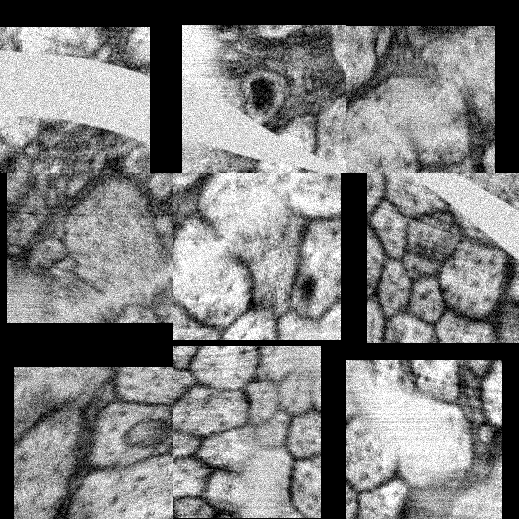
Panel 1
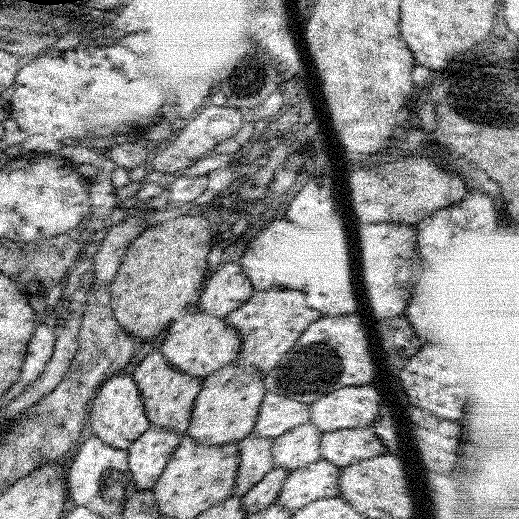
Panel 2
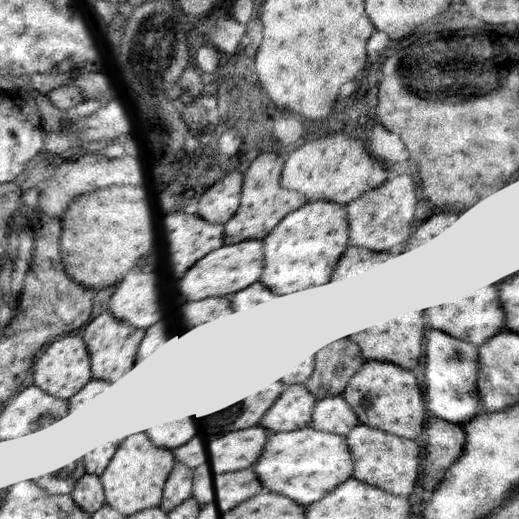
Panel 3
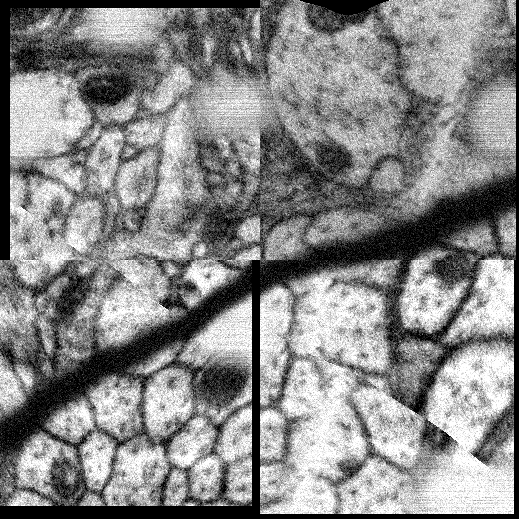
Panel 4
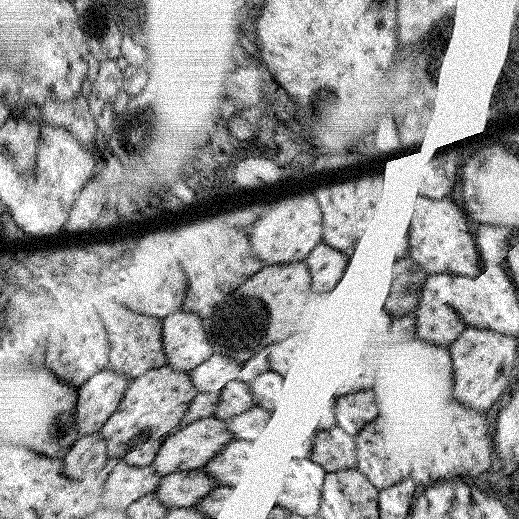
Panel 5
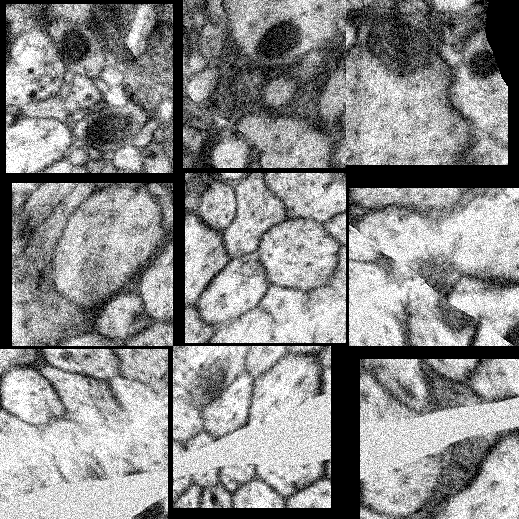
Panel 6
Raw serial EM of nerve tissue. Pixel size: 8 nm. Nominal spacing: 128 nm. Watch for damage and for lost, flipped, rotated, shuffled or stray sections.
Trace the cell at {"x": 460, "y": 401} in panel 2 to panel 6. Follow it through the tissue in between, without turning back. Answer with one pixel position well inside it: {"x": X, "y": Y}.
{"x": 376, "y": 341}

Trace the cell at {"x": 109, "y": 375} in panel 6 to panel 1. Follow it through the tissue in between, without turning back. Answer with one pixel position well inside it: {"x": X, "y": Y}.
{"x": 219, "y": 295}

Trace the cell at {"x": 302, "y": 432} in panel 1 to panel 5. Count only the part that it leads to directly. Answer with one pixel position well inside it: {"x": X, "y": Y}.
{"x": 337, "y": 451}

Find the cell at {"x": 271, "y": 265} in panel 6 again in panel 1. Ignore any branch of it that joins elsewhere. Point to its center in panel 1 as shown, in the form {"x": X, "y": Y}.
{"x": 382, "y": 172}

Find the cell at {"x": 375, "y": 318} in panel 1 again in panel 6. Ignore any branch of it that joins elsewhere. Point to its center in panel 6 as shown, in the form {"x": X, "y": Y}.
{"x": 230, "y": 411}

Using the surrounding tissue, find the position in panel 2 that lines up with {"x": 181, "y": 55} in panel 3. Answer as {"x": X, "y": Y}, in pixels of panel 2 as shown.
{"x": 275, "y": 71}

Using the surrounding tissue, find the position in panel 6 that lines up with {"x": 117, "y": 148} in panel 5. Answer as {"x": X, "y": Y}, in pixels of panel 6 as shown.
{"x": 92, "y": 133}

